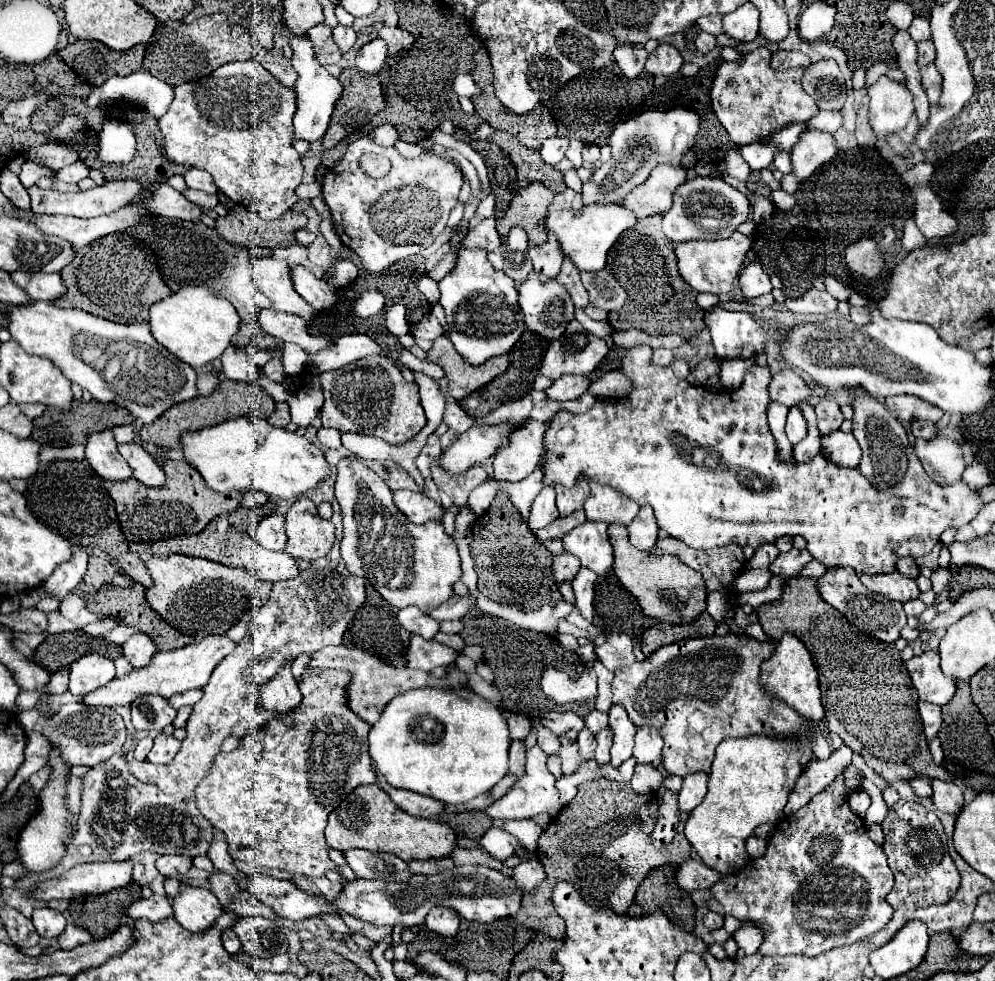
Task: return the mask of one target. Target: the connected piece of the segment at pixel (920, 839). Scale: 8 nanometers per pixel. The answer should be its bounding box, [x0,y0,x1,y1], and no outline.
[880,802,960,910]

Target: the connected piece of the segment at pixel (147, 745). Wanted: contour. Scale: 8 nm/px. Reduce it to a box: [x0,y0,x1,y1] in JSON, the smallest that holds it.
[134,736,154,760]

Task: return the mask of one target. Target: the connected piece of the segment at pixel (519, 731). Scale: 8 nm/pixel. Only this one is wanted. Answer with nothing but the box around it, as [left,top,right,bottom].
[507,713,530,739]

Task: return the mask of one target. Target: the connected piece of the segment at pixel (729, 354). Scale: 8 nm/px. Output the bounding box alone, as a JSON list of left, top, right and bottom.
[704,306,768,358]

